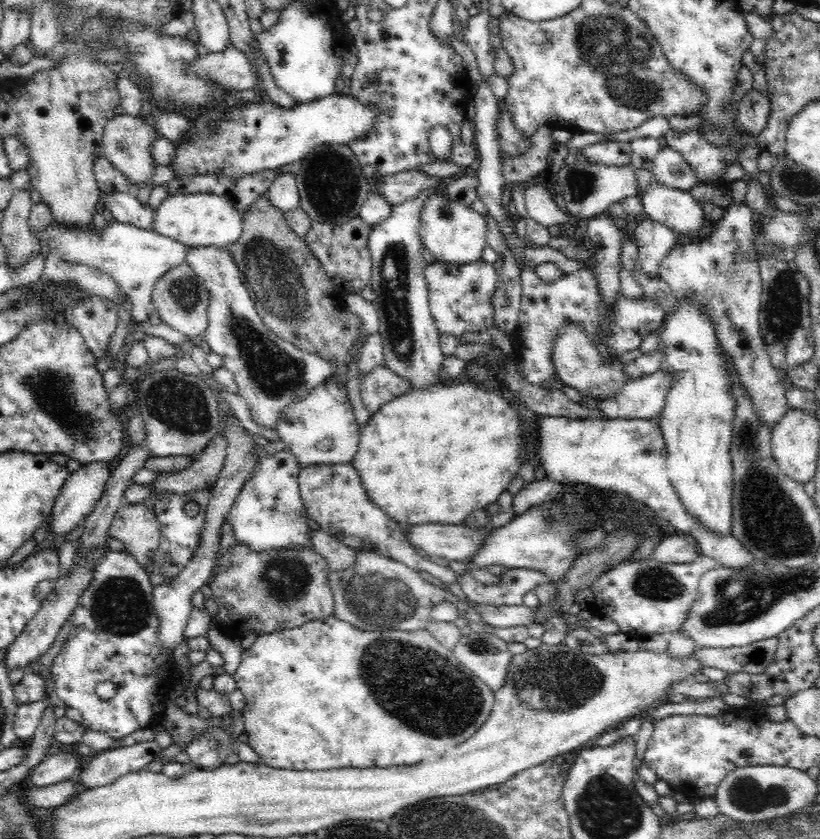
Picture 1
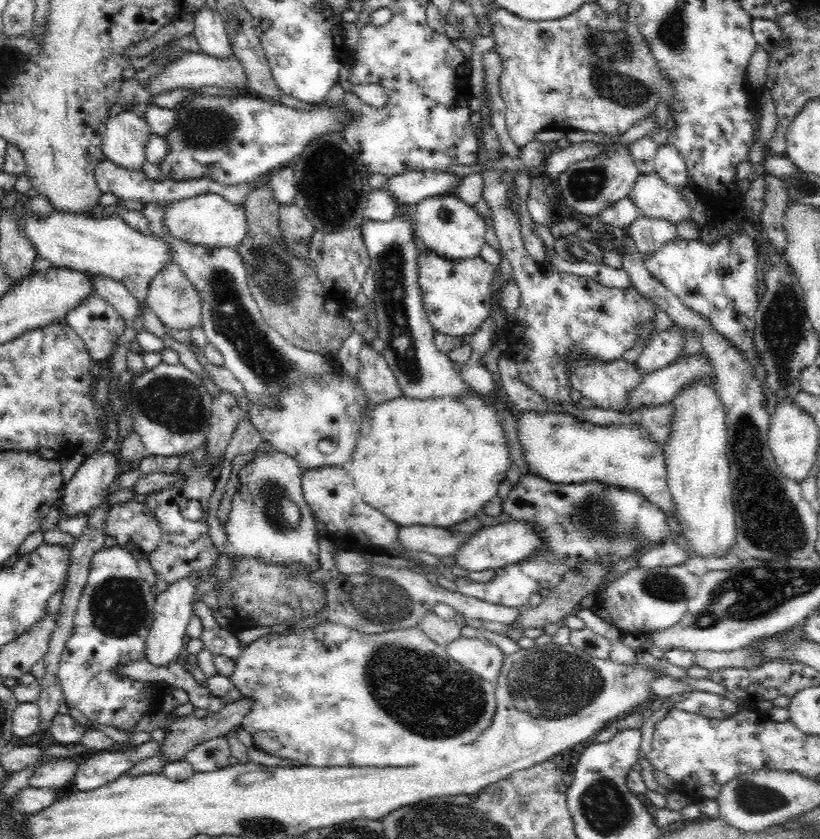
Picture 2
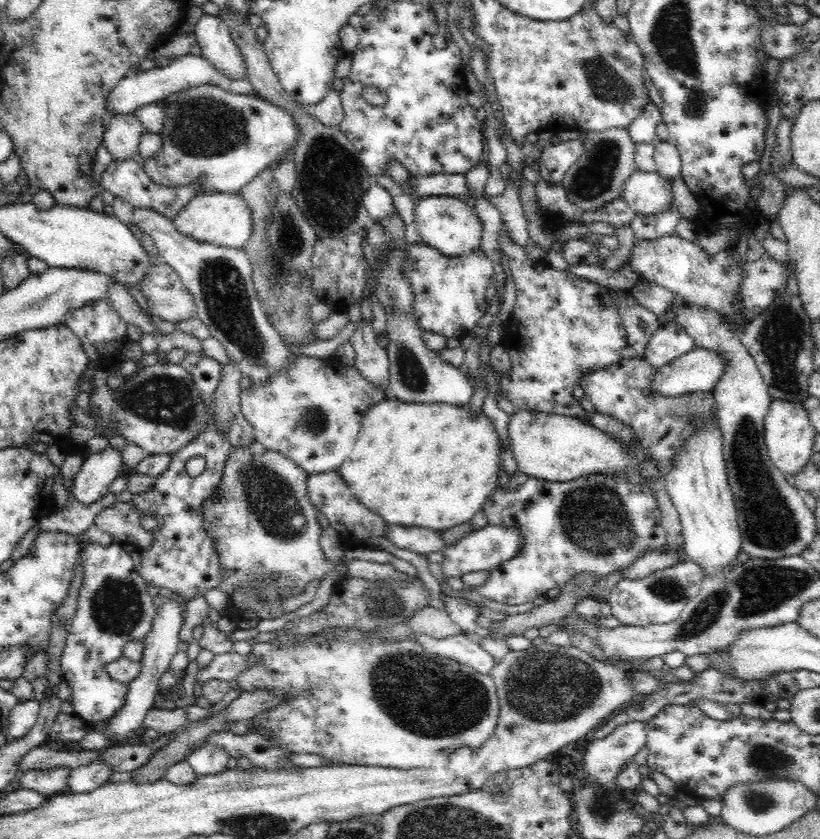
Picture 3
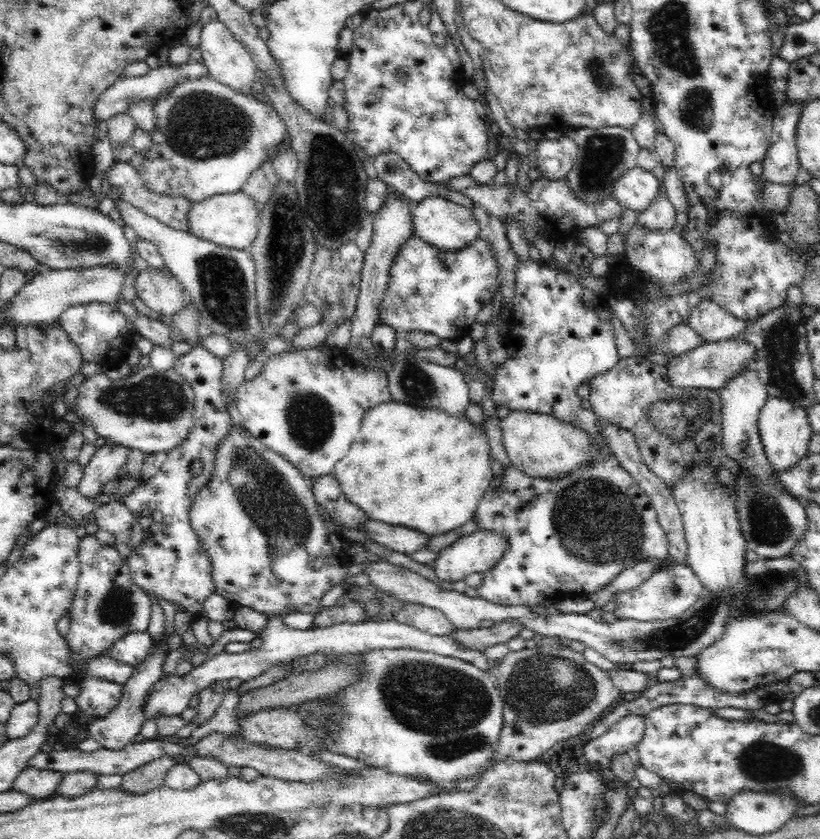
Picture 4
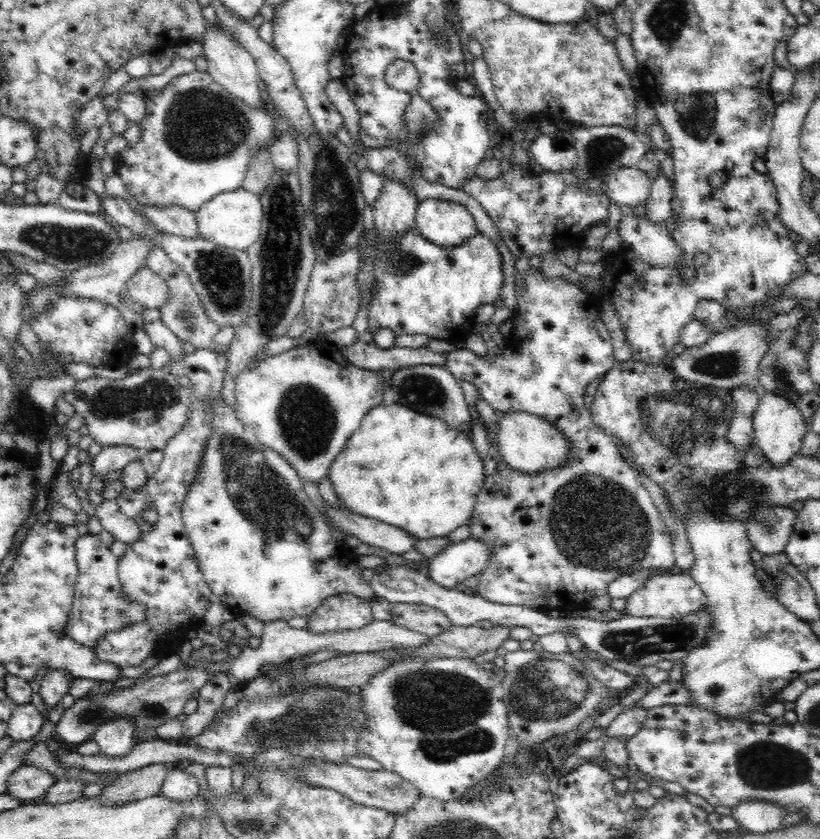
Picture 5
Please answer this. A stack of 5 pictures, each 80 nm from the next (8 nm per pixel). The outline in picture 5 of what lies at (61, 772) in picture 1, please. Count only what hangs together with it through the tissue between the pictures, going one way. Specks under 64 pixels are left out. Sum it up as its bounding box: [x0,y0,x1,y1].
[5,765,56,804]

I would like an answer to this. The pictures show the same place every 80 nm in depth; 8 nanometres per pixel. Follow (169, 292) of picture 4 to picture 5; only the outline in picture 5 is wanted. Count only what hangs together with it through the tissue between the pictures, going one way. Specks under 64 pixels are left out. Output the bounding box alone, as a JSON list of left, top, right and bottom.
[124,267,169,309]

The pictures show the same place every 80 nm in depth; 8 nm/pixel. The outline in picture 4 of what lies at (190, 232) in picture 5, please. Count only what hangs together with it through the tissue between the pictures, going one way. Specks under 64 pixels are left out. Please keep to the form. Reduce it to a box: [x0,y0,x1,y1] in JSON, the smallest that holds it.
[109,161,191,233]

